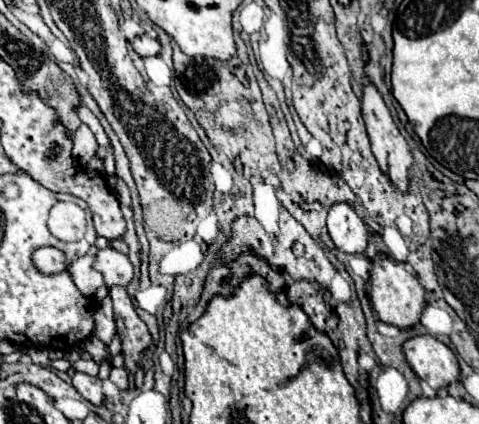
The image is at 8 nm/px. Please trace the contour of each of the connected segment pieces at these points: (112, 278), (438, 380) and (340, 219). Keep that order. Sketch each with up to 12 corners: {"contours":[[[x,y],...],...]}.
{"contours":[[[110,246],[96,252],[108,288],[134,278],[128,256]],[[416,336],[404,354],[418,378],[440,390],[460,380],[454,352]],[[346,202],[328,212],[328,232],[336,248],[360,254],[368,230]]]}

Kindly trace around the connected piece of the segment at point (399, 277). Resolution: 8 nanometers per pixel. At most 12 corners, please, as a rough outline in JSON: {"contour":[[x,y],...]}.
{"contour":[[372,258],[370,302],[384,324],[412,328],[426,290],[404,264]]}

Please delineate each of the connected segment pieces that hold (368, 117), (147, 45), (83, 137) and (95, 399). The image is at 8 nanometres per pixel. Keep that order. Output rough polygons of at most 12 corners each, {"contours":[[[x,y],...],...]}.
{"contours":[[[374,84],[362,88],[372,152],[408,188],[410,148]],[[147,35],[136,37],[132,47],[142,58],[158,56],[160,42]],[[86,124],[72,134],[72,156],[86,164],[98,152],[98,142]],[[84,372],[72,376],[72,386],[90,404],[104,400],[102,380]]]}

